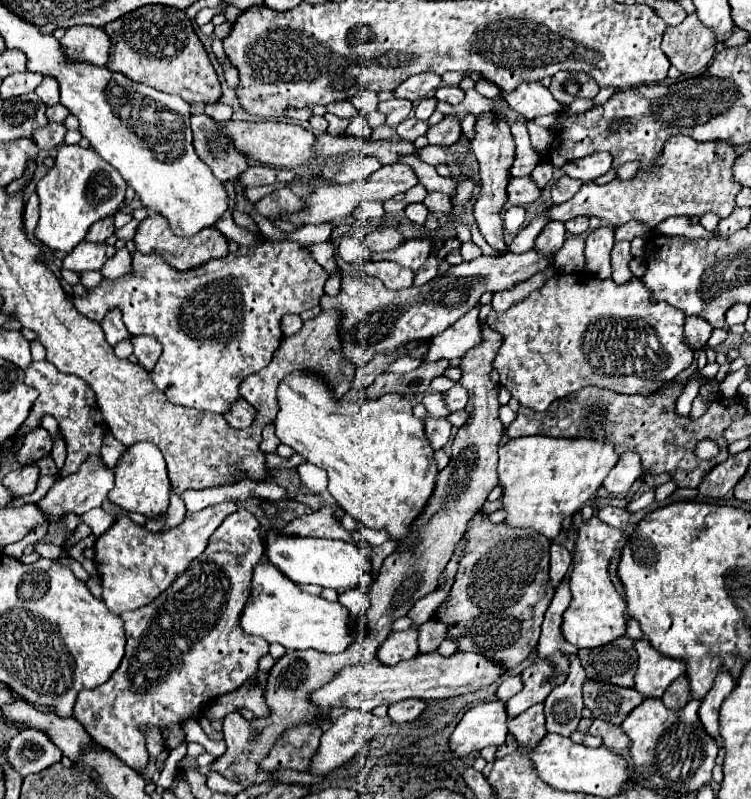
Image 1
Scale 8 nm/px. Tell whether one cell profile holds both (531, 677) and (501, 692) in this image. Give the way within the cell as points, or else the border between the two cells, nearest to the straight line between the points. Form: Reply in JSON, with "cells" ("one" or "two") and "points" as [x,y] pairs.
{"cells":"two","points":[[505,702],[509,701],[514,695],[516,695],[516,693],[519,693],[521,691],[522,680],[520,674]]}

